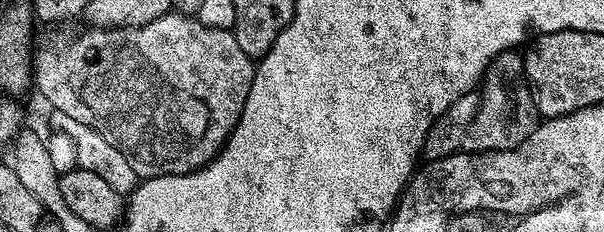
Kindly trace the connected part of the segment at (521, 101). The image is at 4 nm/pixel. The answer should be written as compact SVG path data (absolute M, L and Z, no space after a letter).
M505 51L492 61L492 66L484 74L482 90L479 94L480 106L468 128L467 148L472 151L489 149L512 149L521 145L538 124L538 110L534 93L526 84L522 74L526 69L526 61L519 52Z

